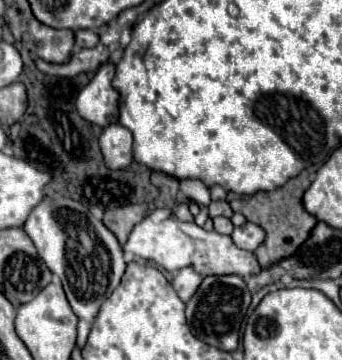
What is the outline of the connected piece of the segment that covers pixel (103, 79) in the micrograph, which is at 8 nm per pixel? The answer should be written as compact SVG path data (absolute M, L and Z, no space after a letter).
M109 61L99 67L97 75L87 87L81 89L77 97L77 111L83 119L105 127L119 117L119 93L111 85L115 75L115 65Z

